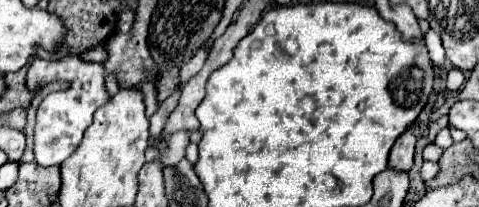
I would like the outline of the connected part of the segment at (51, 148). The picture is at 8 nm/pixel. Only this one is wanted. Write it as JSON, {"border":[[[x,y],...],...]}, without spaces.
{"border":[[[68,52],[60,60],[44,60],[40,56],[34,58],[34,62],[26,74],[26,82],[32,90],[32,94],[36,94],[38,86],[46,86],[50,82],[70,82],[68,92],[58,92],[58,94],[46,96],[38,108],[36,130],[34,130],[34,156],[36,156],[38,164],[42,164],[42,166],[56,164],[58,166],[76,152],[78,144],[82,142],[84,130],[92,124],[94,112],[100,106],[108,104],[108,100],[112,98],[112,94],[106,90],[104,76],[106,76],[104,64],[86,62],[86,60],[82,60],[82,54],[78,54],[78,52]]]}

